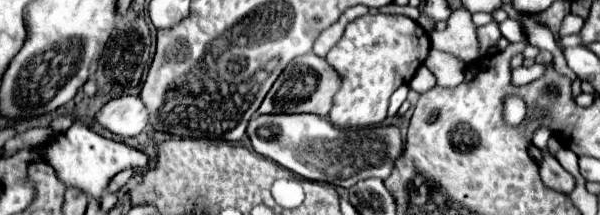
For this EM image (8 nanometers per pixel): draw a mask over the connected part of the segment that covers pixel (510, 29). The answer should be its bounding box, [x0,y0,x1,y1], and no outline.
[499,19,527,43]

